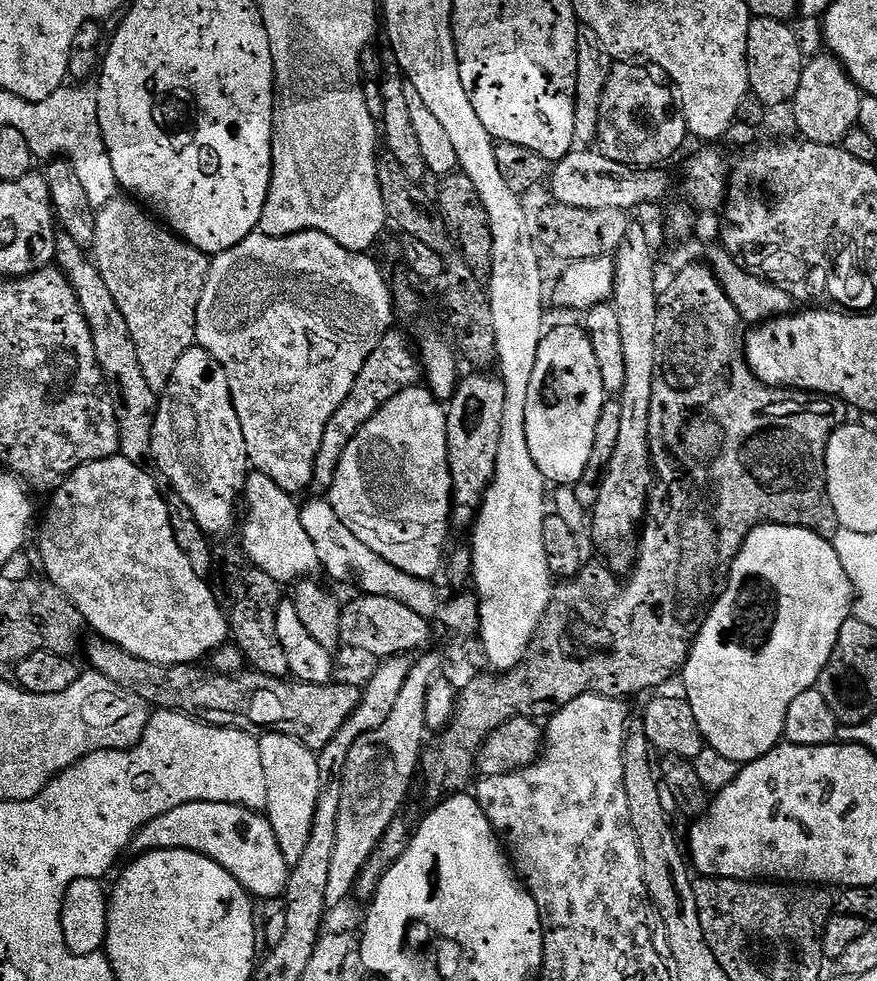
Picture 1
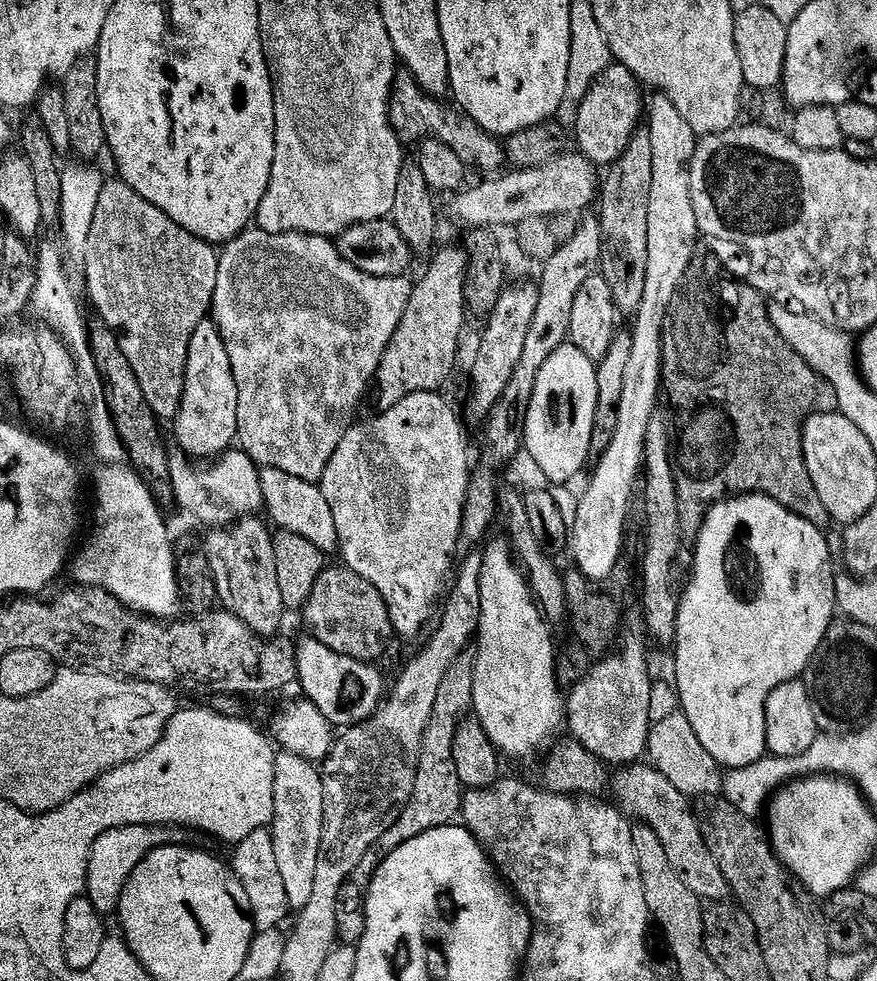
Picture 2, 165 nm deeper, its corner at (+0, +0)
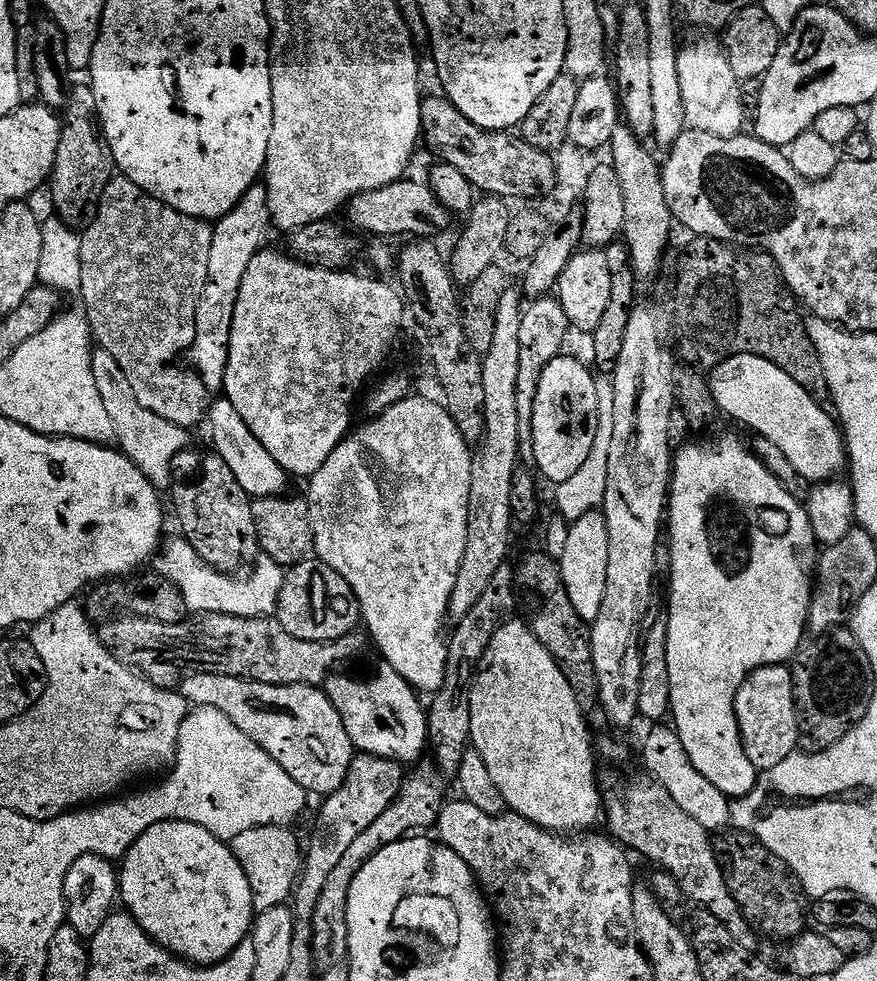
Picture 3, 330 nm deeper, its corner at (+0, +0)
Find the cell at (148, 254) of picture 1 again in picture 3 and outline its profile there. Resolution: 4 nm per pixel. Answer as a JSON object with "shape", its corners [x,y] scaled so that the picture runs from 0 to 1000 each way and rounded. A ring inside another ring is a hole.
{"shape":[[[139,178],[130,179],[122,188],[108,222],[91,241],[94,285],[89,302],[96,305],[94,314],[108,350],[130,361],[166,418],[176,418],[180,426],[216,438],[222,437],[222,432],[231,433],[239,419],[239,401],[222,375],[212,370],[212,361],[219,357],[226,308],[239,279],[242,243],[243,229],[238,225],[189,210]]]}

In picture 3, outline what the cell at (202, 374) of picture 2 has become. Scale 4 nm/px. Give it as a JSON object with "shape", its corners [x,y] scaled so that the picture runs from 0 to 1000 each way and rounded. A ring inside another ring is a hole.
{"shape":[[[299,188],[286,191],[273,204],[271,210],[243,229],[239,279],[235,283],[235,296],[230,296],[230,304],[226,308],[223,339],[217,360],[218,374],[228,382],[239,402],[255,399],[258,369],[262,361],[262,336],[267,328],[267,312],[271,312],[271,296],[276,296],[276,283],[281,283],[281,271],[285,271],[285,263],[290,263],[290,259],[302,252],[301,243],[308,233],[306,193]]]}

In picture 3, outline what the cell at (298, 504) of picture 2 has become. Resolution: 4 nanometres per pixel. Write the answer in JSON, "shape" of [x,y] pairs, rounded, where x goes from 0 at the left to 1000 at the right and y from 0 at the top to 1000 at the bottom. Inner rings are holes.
{"shape":[[[258,406],[241,413],[239,419],[235,425],[236,431],[242,431],[242,453],[245,464],[253,467],[253,471],[258,471],[258,475],[262,475],[262,479],[267,482],[267,487],[271,491],[271,495],[276,495],[276,499],[281,499],[281,504],[288,508],[299,506],[322,506],[330,501],[328,492],[331,486],[324,480],[322,475],[317,475],[317,471],[312,471],[312,467],[308,467],[308,462],[303,459],[303,455],[299,455],[299,451],[294,451],[294,446],[290,446],[290,442],[285,442],[285,434],[281,434],[281,430],[276,430],[276,422],[271,422],[267,418],[267,414]]]}

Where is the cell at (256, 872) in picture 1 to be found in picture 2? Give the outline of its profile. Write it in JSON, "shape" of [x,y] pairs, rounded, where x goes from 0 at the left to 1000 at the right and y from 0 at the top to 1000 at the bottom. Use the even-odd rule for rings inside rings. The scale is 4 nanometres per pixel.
{"shape":[[[140,840],[123,844],[100,869],[96,890],[96,909],[105,923],[116,932],[131,931],[137,922],[137,908],[147,891],[178,864],[210,862],[216,859],[216,845],[195,840]]]}

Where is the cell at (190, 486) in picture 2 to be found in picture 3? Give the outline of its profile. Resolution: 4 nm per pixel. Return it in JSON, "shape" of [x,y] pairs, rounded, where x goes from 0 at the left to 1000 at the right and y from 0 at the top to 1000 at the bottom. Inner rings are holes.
{"shape":[[[111,354],[106,358],[105,376],[107,389],[112,389],[112,402],[116,402],[116,410],[125,421],[125,430],[130,430],[131,452],[136,460],[146,465],[148,471],[153,471],[153,475],[157,475],[157,479],[162,479],[162,483],[166,483],[166,487],[180,499],[195,498],[198,492],[196,469],[216,456],[216,437],[198,434],[198,430],[180,426],[176,418],[166,418],[166,414],[162,414],[153,403],[153,393],[148,393],[144,381],[139,381],[130,361],[120,355]]]}

